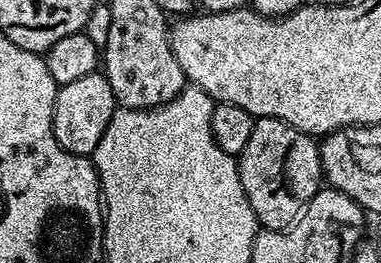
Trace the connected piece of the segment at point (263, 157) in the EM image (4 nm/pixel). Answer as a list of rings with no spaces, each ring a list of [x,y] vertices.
[[[256,117],[253,131],[249,134],[249,143],[245,143],[245,151],[237,154],[237,160],[241,187],[245,187],[249,207],[253,207],[256,222],[263,229],[282,231],[291,228],[299,220],[300,213],[307,208],[308,203],[318,195],[325,181],[316,138],[309,133],[303,133],[297,127],[293,127],[281,119]]]

